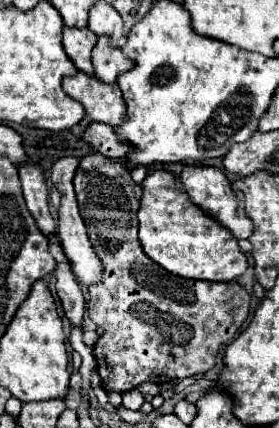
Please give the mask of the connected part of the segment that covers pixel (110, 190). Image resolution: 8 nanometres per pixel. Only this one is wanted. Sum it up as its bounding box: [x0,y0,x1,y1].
[74,151,250,393]

